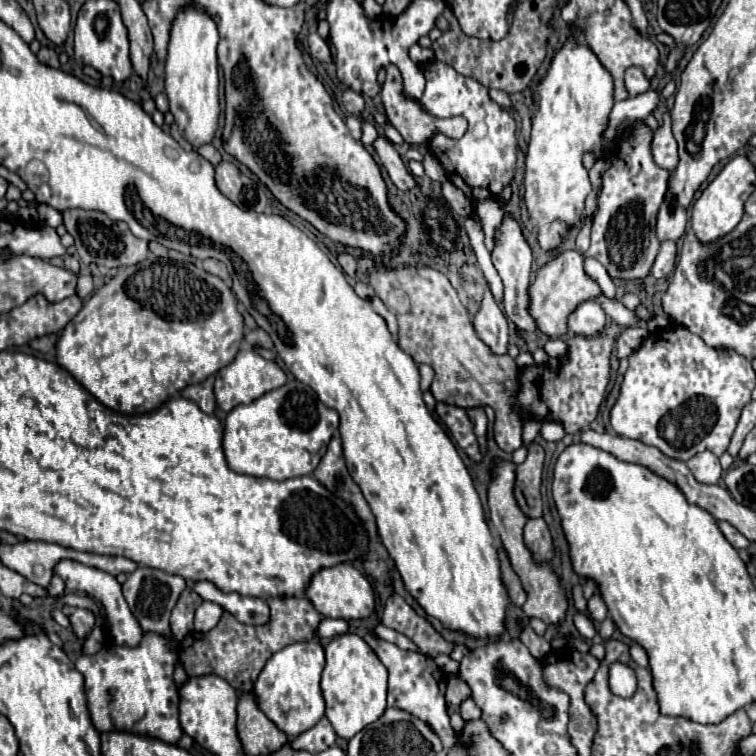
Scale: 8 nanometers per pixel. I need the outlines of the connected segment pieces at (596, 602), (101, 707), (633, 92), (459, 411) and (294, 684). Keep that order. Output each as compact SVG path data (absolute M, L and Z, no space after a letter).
M596 592L587 602L587 609L591 617L602 622L607 617L607 607L599 592Z
M146 632L140 648L108 646L92 656L80 656L76 670L84 676L88 712L98 732L130 732L176 744L182 738L178 720L178 690L172 680L176 650L166 636Z
M636 66L626 70L626 90L630 92L630 96L638 96L648 88L650 88L650 78L646 78L644 70L638 70Z
M438 404L436 406L436 414L440 416L440 420L446 424L446 428L450 430L450 434L454 436L454 440L458 442L458 446L472 458L472 460L480 460L480 448L476 442L476 436L472 432L472 422L466 416L464 408L458 406L450 406L450 404Z
M318 640L296 642L276 652L266 662L254 684L254 694L260 710L290 738L310 730L318 722L318 718L324 716L324 698L320 690L324 664L324 648Z

